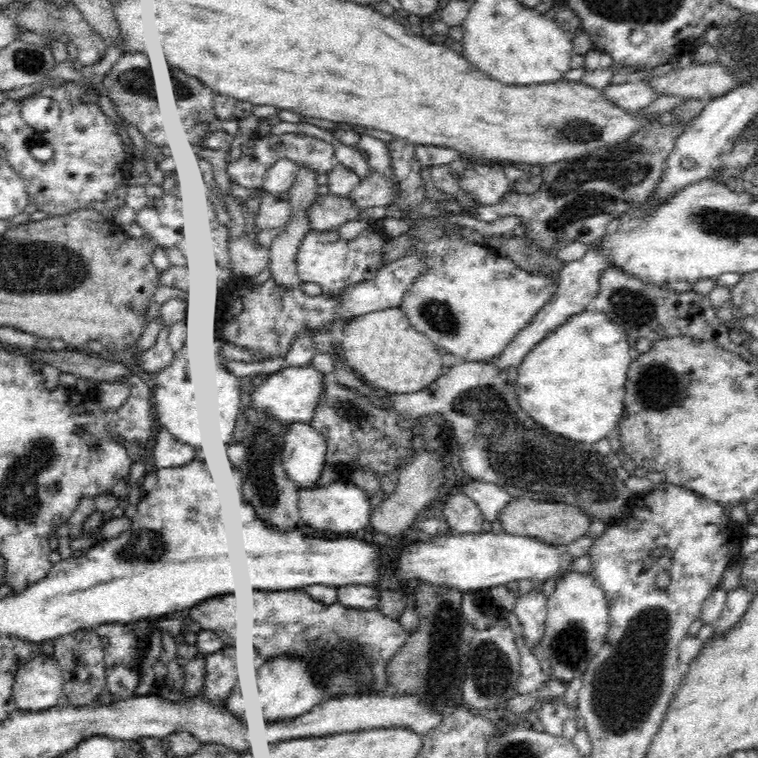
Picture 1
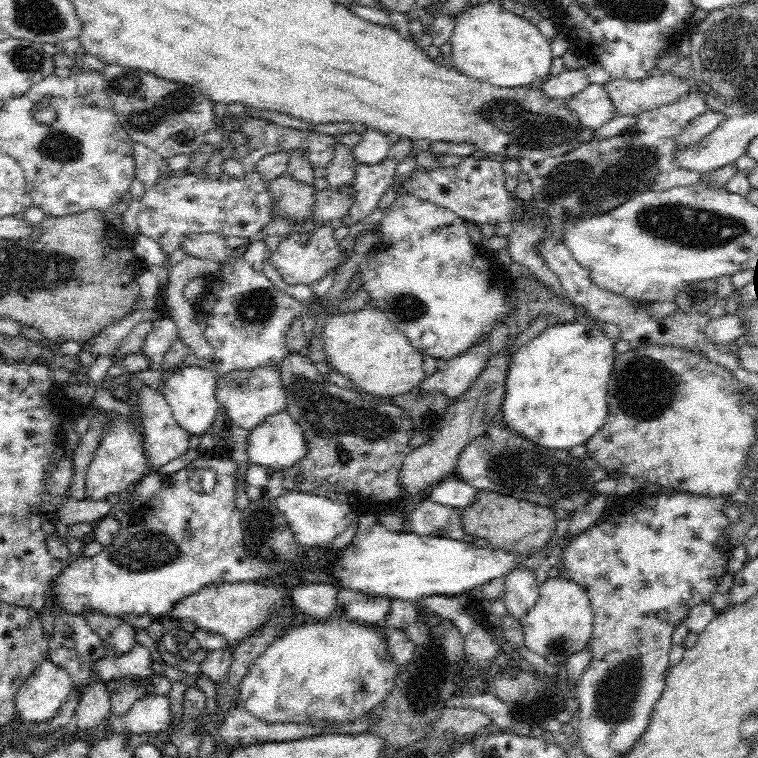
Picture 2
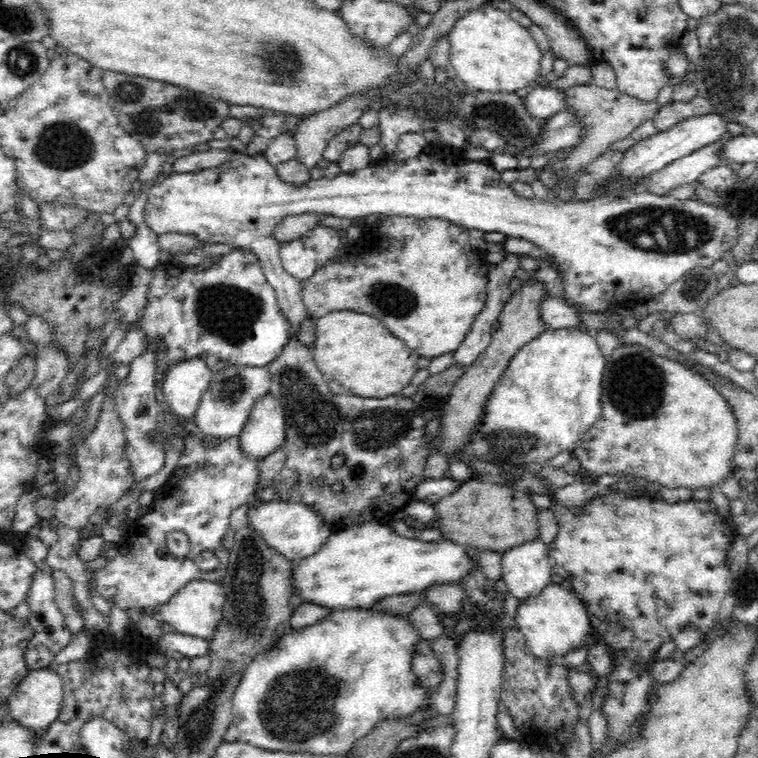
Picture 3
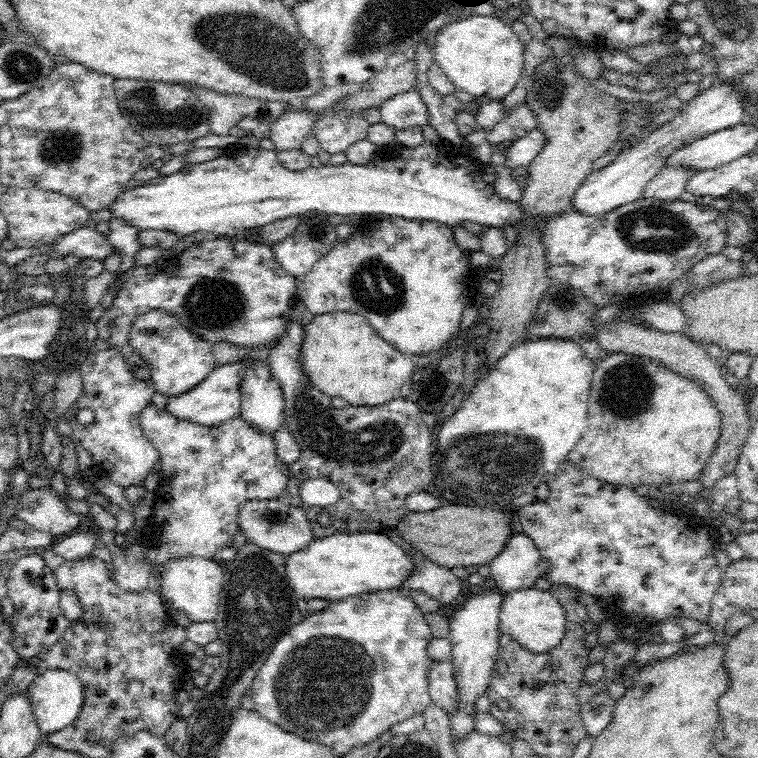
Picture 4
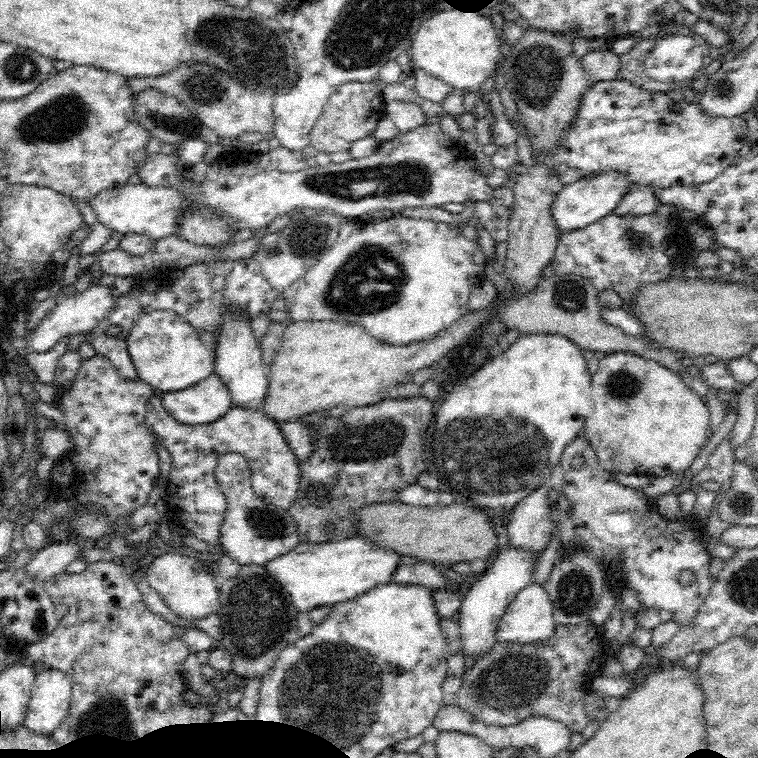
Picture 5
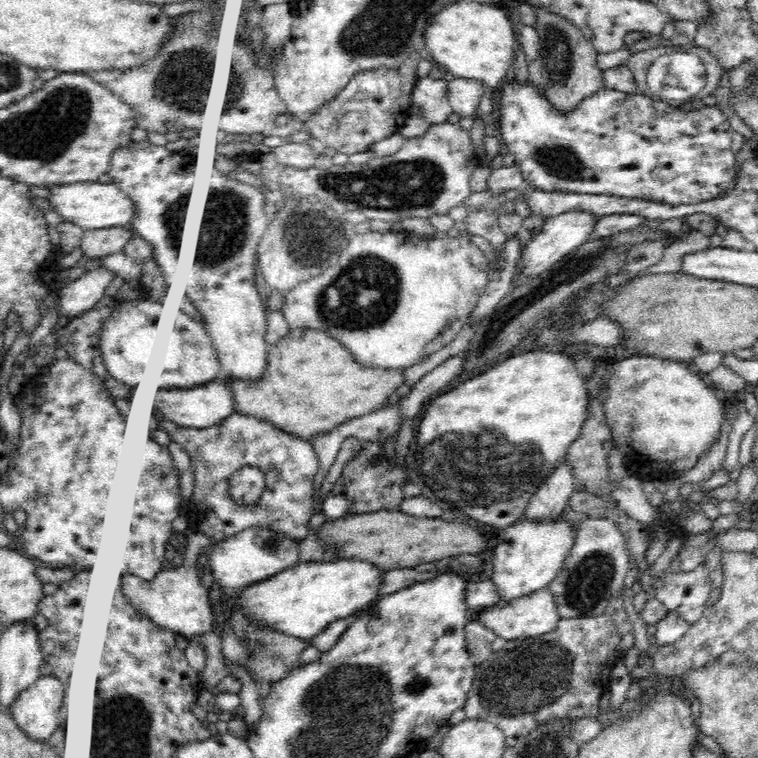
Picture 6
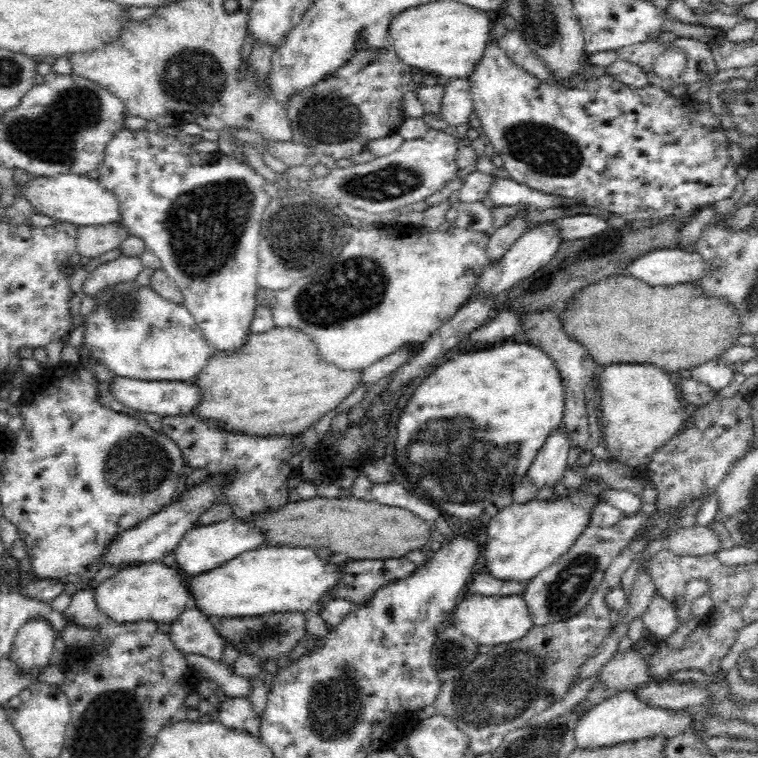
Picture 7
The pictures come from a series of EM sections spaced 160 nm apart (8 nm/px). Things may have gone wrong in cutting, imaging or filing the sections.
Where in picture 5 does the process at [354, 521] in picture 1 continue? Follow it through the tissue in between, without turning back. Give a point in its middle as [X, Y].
[254, 532]

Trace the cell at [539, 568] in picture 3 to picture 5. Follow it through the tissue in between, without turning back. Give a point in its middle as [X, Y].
[530, 527]

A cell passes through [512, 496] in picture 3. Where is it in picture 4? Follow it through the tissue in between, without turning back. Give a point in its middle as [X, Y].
[454, 537]

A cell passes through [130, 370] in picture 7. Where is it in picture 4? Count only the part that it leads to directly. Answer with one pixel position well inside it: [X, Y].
[178, 361]

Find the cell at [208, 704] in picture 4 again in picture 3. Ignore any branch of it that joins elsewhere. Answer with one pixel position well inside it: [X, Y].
[259, 585]

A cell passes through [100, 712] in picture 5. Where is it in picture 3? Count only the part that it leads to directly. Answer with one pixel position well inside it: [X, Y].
[123, 693]

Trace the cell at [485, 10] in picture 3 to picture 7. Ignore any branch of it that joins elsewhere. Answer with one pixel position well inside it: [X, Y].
[442, 38]

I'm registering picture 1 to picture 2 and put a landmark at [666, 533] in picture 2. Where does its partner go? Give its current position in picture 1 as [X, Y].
[676, 531]

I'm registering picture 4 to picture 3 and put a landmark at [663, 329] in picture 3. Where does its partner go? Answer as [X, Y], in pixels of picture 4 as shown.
[670, 327]

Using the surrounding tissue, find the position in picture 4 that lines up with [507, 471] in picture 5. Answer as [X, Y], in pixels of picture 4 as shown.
[495, 482]

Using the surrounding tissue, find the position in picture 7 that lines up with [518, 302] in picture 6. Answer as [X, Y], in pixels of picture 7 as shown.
[518, 291]

